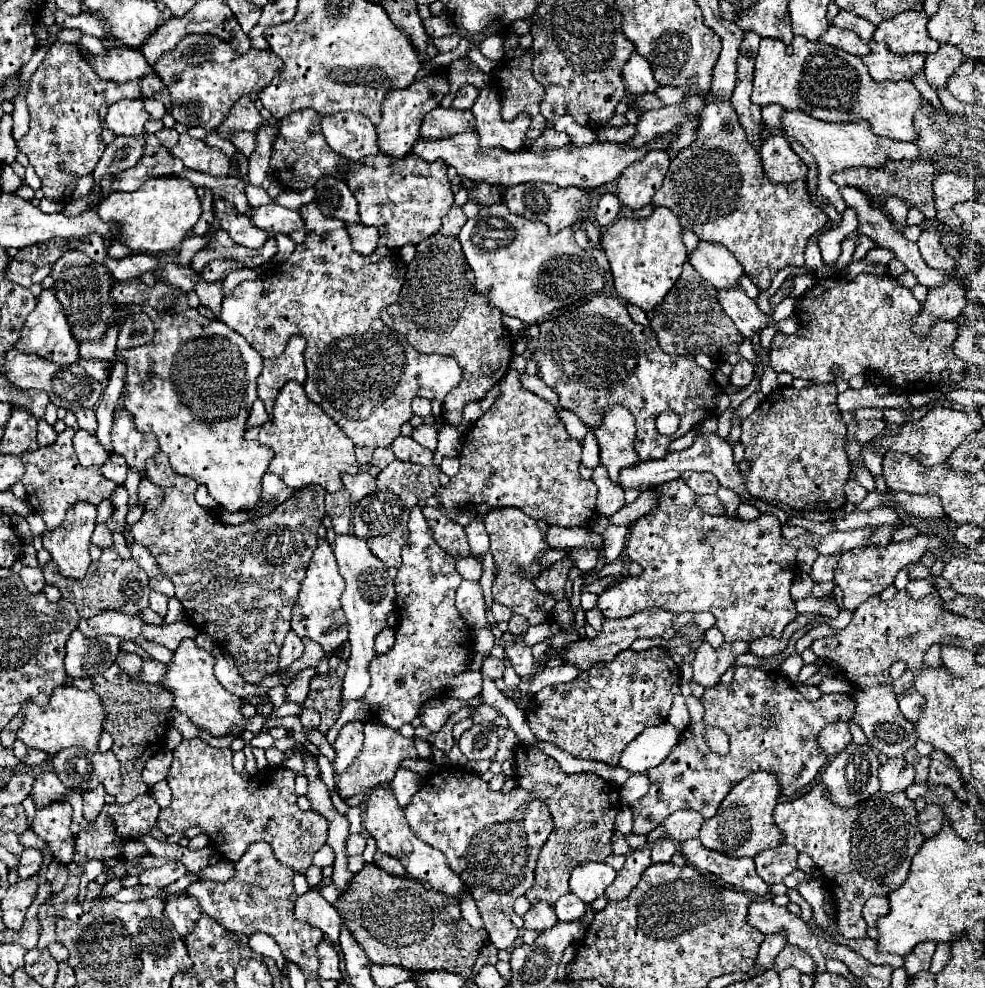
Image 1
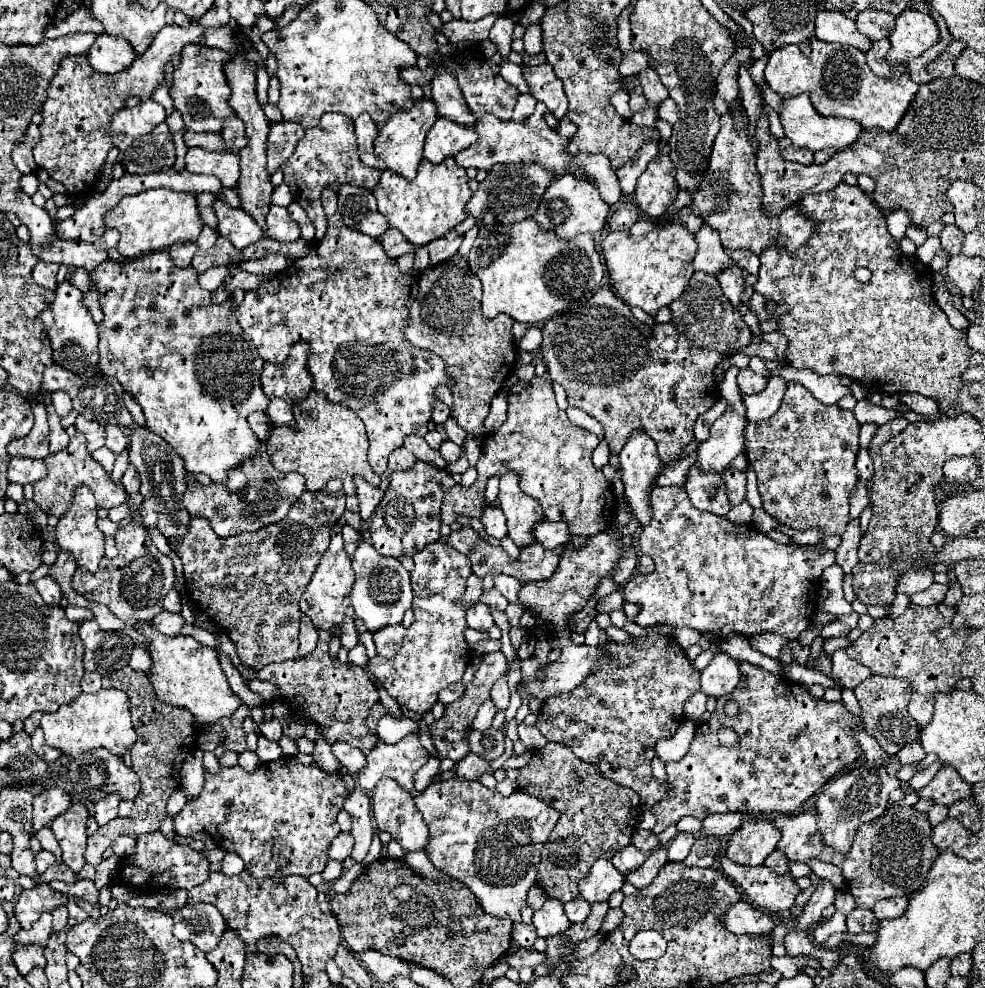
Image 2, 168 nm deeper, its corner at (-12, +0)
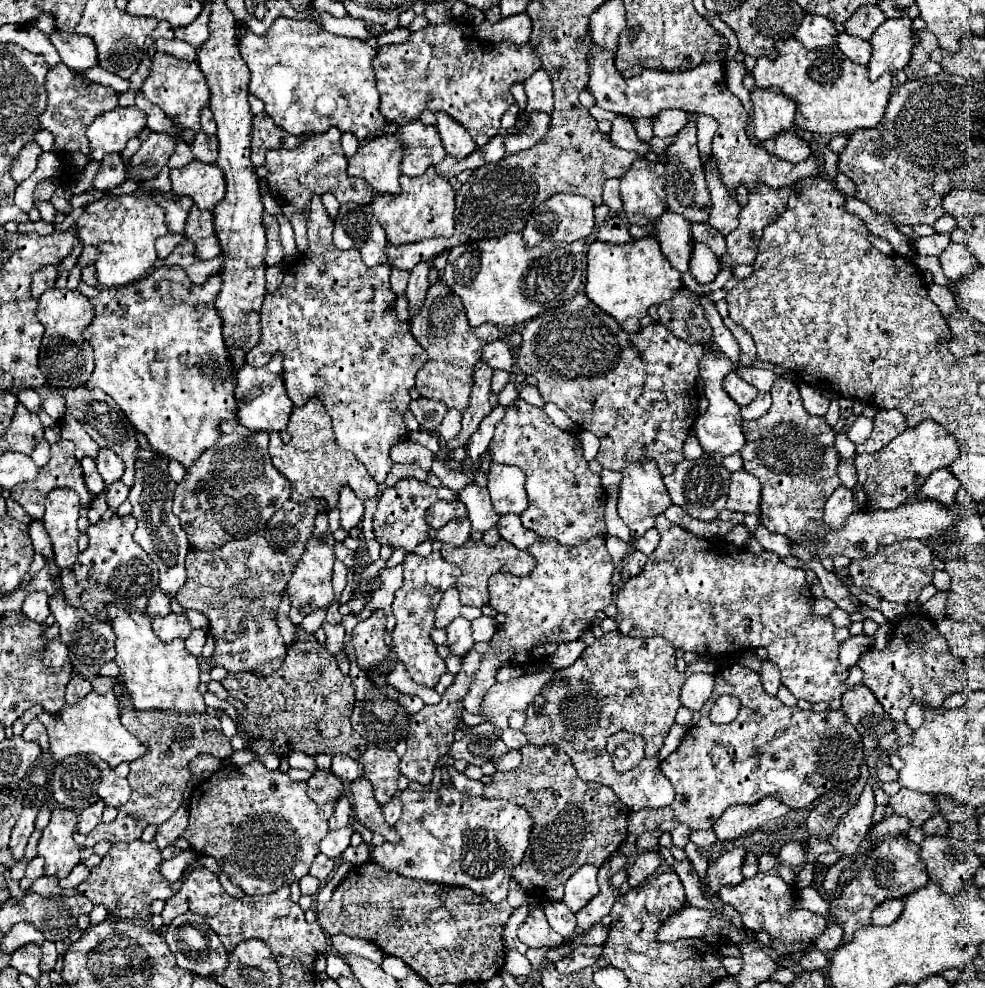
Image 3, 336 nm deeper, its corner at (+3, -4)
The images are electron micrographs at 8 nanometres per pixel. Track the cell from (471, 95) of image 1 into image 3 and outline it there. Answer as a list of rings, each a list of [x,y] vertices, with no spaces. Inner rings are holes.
[[[450,20],[446,24],[426,26],[410,34],[402,44],[378,48],[372,66],[380,92],[378,108],[386,122],[412,122],[420,118],[424,108],[454,118],[468,130],[478,146],[488,144],[488,140],[498,134],[502,114],[514,104],[510,86],[534,74],[540,68],[540,56],[536,56],[530,42],[522,46],[508,40],[488,44],[474,34],[466,34],[464,28],[466,22]]]

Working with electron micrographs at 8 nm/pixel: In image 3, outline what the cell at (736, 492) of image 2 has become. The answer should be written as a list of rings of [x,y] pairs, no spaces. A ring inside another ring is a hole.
[[[746,470],[732,474],[726,508],[730,512],[744,512],[756,516],[760,514],[760,482],[756,480],[756,476],[748,474]]]

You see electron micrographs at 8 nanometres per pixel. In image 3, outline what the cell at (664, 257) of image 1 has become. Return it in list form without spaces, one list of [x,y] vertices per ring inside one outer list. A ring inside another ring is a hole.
[[[652,236],[632,240],[628,244],[608,244],[596,240],[588,248],[588,276],[584,294],[600,310],[616,318],[624,332],[638,332],[640,318],[646,316],[648,308],[670,300],[680,286],[680,272],[670,266],[668,258],[660,250],[658,240]]]

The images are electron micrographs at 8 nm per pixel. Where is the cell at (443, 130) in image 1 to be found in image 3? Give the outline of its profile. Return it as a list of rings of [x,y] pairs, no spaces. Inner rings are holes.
[[[420,120],[408,122],[396,130],[396,138],[404,146],[400,172],[404,176],[420,176],[428,166],[444,160],[446,152],[436,126],[426,126]]]

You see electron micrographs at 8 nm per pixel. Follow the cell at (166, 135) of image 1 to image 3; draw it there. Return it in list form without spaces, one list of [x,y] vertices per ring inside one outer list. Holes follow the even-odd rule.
[[[198,132],[196,134],[196,140],[192,142],[192,152],[194,152],[194,158],[200,160],[200,162],[210,162],[214,164],[216,162],[216,152],[218,152],[218,144],[216,144],[216,136],[208,136],[204,132]]]

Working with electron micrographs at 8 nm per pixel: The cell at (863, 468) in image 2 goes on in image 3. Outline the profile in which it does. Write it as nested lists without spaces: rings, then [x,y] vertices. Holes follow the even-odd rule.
[[[840,432],[840,434],[836,434],[836,450],[838,450],[838,454],[842,456],[842,458],[846,458],[846,460],[850,460],[852,456],[854,456],[854,450],[856,446],[848,440],[848,436],[844,434],[844,432]]]

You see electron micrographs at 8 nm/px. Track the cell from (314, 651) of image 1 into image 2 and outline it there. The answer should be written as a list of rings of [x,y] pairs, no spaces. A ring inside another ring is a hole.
[[[319,630],[319,642],[315,652],[311,652],[311,656],[287,660],[281,664],[269,664],[259,670],[259,676],[261,680],[267,680],[281,688],[283,700],[289,704],[289,708],[293,708],[291,710],[293,716],[297,714],[311,716],[311,722],[323,728],[325,740],[329,744],[341,740],[359,748],[363,754],[367,754],[375,746],[377,738],[373,732],[367,730],[365,718],[369,708],[379,700],[379,692],[371,684],[363,668],[351,662],[339,664],[337,660],[327,658],[329,640],[331,640],[331,634],[327,634],[325,630]]]

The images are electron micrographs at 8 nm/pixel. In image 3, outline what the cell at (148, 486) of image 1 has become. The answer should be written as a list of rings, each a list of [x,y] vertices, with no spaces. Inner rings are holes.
[[[252,432],[250,436],[222,434],[220,440],[202,452],[202,456],[186,470],[184,480],[176,484],[172,498],[172,512],[178,516],[184,528],[190,548],[210,552],[224,546],[230,540],[244,540],[266,526],[276,510],[290,498],[290,482],[280,474],[268,454],[268,432]]]

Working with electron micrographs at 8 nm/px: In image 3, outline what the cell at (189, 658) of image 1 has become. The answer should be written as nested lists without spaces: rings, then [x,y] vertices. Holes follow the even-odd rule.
[[[108,606],[108,620],[116,634],[116,658],[114,662],[120,668],[120,680],[132,696],[132,706],[136,710],[176,710],[176,712],[204,712],[206,704],[198,692],[200,684],[200,666],[196,656],[192,656],[184,640],[162,642],[152,626],[150,618],[144,612],[132,608]]]

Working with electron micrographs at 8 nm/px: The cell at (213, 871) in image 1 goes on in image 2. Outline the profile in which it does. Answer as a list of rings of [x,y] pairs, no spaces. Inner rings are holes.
[[[151,832],[137,836],[137,848],[131,856],[123,858],[119,864],[119,882],[133,886],[141,892],[147,892],[147,888],[185,888],[191,890],[199,884],[203,884],[209,878],[209,862],[201,856],[201,852],[195,852],[189,846],[181,846],[177,842],[167,840],[161,832]]]

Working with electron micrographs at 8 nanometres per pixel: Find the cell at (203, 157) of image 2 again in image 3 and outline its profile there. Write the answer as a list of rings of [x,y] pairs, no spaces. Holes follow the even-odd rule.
[[[194,160],[186,168],[170,170],[172,190],[182,196],[190,196],[200,210],[214,210],[224,198],[226,184],[224,172],[214,164]]]

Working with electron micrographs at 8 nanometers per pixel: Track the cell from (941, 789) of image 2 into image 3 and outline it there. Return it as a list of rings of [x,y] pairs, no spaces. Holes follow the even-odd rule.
[[[902,788],[896,796],[890,798],[890,808],[894,810],[894,814],[908,818],[912,826],[920,826],[936,814],[938,806],[932,796]]]

